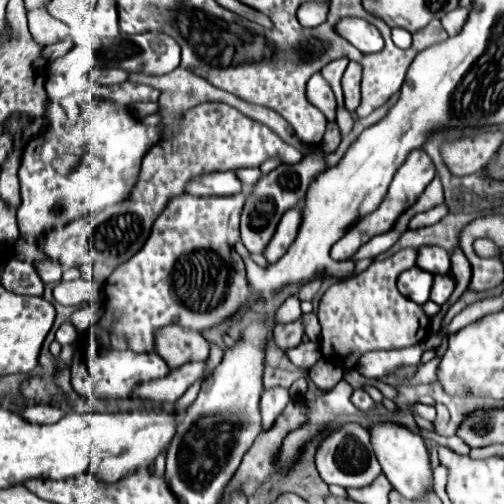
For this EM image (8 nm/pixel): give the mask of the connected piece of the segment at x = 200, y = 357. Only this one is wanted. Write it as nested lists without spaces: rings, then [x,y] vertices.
[[[168,325],[156,331],[154,351],[164,357],[170,369],[178,369],[190,361],[206,361],[208,359],[208,341],[188,327]]]

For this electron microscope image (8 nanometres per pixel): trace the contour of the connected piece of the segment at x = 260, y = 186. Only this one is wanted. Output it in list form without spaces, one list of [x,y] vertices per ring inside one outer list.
[[[316,155],[316,163],[314,161],[300,161],[296,165],[280,165],[274,171],[270,171],[268,175],[262,175],[258,179],[258,183],[252,189],[252,195],[248,195],[244,209],[242,209],[242,219],[240,219],[240,233],[242,233],[242,243],[246,245],[246,249],[250,253],[262,253],[264,247],[268,245],[268,241],[272,239],[278,221],[282,219],[282,215],[296,207],[304,195],[306,189],[310,185],[310,179],[324,169],[324,163],[320,161],[320,157]]]

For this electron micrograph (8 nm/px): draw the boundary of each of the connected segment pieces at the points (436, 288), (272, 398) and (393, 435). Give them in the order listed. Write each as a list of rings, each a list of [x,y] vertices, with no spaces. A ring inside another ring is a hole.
[[[436,275],[434,277],[434,283],[432,283],[432,293],[430,293],[430,299],[438,305],[446,303],[448,297],[452,295],[454,291],[454,281],[450,275]]]
[[[272,387],[272,389],[266,389],[262,393],[260,411],[262,411],[262,427],[264,427],[264,431],[268,427],[272,427],[272,423],[276,421],[276,417],[284,411],[284,407],[288,403],[290,403],[290,395],[288,395],[288,389],[284,389],[284,387]]]
[[[378,421],[370,423],[368,427],[370,433],[370,443],[374,447],[376,459],[382,465],[382,473],[388,477],[392,487],[400,491],[408,499],[416,499],[420,495],[426,495],[432,491],[432,467],[430,467],[430,457],[424,445],[424,439],[410,431],[408,427],[394,423],[394,421]]]

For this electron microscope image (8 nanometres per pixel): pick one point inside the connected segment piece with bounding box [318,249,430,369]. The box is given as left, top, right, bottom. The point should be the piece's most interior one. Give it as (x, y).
(365, 312)

